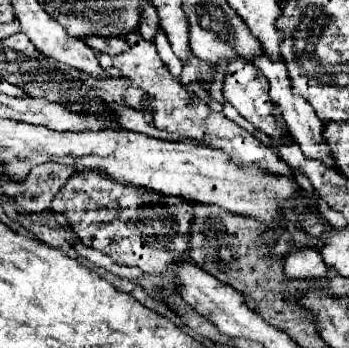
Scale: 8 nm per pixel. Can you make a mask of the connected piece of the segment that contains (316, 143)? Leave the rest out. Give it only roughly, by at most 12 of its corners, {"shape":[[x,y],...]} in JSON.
{"shape":[[261,48],[253,66],[271,84],[293,140],[305,156],[333,158],[321,140],[323,122],[289,88],[287,66]]}

